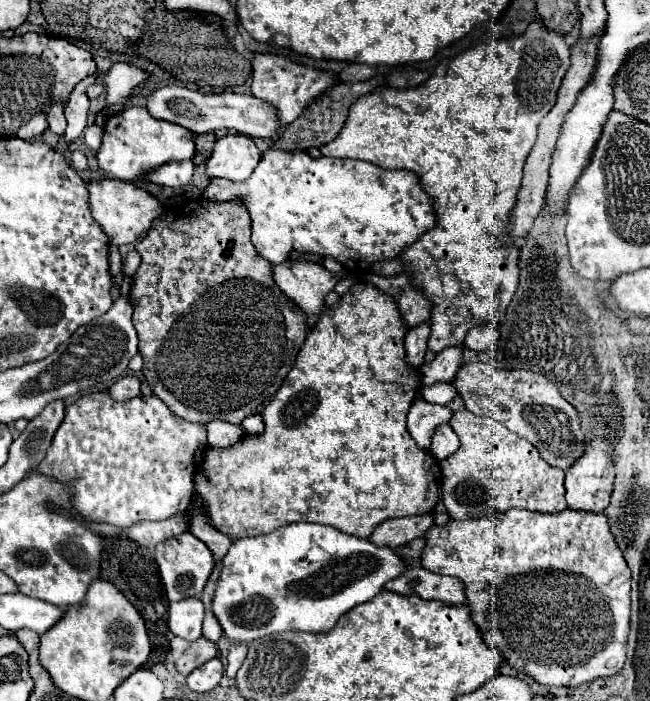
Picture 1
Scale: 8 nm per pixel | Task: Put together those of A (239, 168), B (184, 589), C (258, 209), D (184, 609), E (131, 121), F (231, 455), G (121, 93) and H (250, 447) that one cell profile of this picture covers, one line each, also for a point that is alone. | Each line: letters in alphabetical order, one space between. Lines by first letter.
A
B
C
D
E
F H
G

